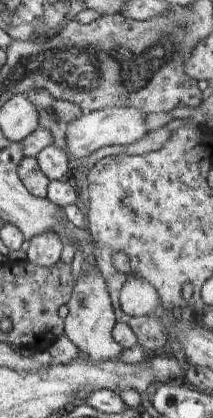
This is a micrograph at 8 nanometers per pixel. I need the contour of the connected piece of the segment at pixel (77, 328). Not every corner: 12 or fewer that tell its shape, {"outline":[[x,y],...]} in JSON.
{"outline":[[90,253],[66,302],[68,339],[92,363],[124,351],[107,282]]}

